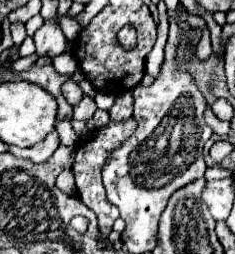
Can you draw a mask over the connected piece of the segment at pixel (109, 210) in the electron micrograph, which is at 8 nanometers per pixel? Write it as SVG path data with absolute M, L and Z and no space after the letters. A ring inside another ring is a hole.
M127 119L127 121L109 121L105 127L97 129L93 133L93 137L89 141L85 141L83 145L77 147L75 151L75 161L73 161L73 175L75 175L75 185L77 185L77 193L81 197L81 201L97 215L97 223L99 223L99 231L103 237L107 237L113 229L113 221L119 217L119 209L107 201L105 195L105 187L101 181L99 171L103 169L103 159L107 159L107 151L113 151L115 147L119 147L119 143L123 143L123 139L127 139L127 135L131 135L131 131L135 131L135 119Z

